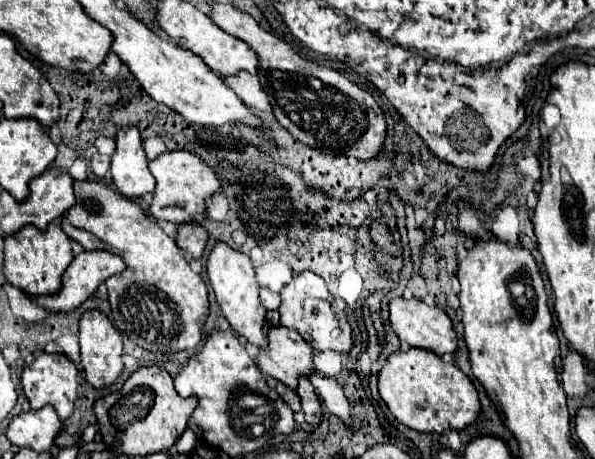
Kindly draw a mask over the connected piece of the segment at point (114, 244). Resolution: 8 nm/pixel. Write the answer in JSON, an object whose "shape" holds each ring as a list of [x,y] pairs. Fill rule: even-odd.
{"shape":[[[76,181],[74,191],[76,191],[76,205],[62,215],[62,231],[70,239],[74,239],[82,247],[86,247],[88,251],[94,251],[94,249],[112,251],[114,255],[120,255],[128,265],[126,271],[122,271],[120,275],[114,275],[106,281],[108,301],[112,305],[114,327],[120,333],[128,335],[130,341],[134,341],[136,345],[140,345],[146,351],[172,355],[178,351],[194,349],[202,341],[202,327],[204,327],[208,311],[210,311],[208,289],[206,289],[206,283],[200,279],[200,275],[196,275],[190,269],[190,265],[184,259],[184,253],[178,249],[176,241],[170,239],[162,231],[162,227],[156,223],[156,219],[146,215],[138,203],[126,199],[120,193],[114,193],[114,189],[106,187],[100,181]]]}

